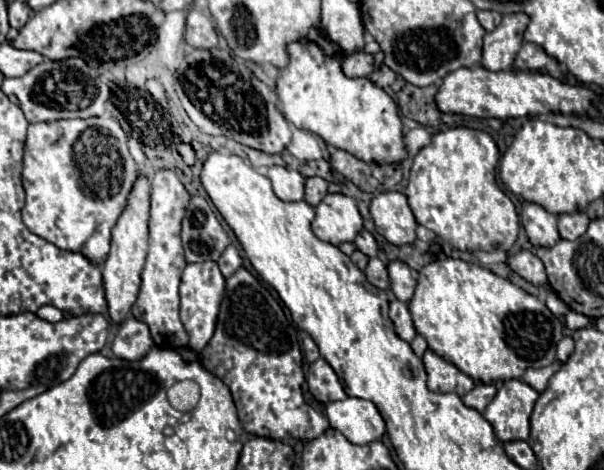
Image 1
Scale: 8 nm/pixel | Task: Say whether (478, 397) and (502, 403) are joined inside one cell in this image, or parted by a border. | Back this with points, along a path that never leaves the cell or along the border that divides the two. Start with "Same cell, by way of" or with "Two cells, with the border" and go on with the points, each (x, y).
Two cells, with the border (483, 414), (486, 410), (486, 407), (492, 402), (492, 399), (494, 399), (494, 397), (496, 396), (497, 390)

